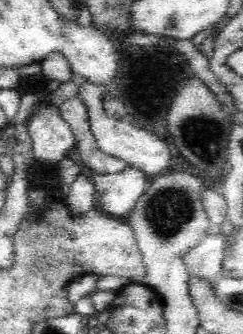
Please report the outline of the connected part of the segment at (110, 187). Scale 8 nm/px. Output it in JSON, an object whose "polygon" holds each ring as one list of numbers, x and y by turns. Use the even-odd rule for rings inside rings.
{"polygon":[[130,166,113,174,85,174,96,190,97,208,107,216,122,219,135,209,142,198,148,177,140,168]]}

